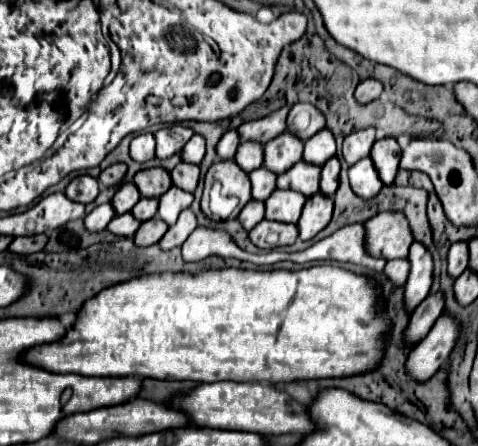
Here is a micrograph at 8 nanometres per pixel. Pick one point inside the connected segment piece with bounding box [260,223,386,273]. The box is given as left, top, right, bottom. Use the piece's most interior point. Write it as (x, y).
(346, 245)

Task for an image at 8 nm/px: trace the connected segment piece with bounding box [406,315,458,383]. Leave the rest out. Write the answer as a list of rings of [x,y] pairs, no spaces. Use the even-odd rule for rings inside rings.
[[[440,315],[430,333],[418,345],[412,347],[406,359],[408,375],[412,375],[412,379],[420,379],[420,383],[424,379],[430,379],[448,359],[456,339],[458,323],[448,315]]]

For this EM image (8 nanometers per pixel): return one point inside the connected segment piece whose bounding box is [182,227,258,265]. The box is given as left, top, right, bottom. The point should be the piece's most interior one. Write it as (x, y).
(203, 242)

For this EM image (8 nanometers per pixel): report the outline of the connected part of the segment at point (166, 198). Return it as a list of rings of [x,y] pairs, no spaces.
[[[170,187],[158,201],[158,217],[168,223],[168,225],[174,225],[176,219],[178,219],[178,213],[186,207],[190,207],[194,195],[188,193],[188,191],[182,191],[178,187]]]

